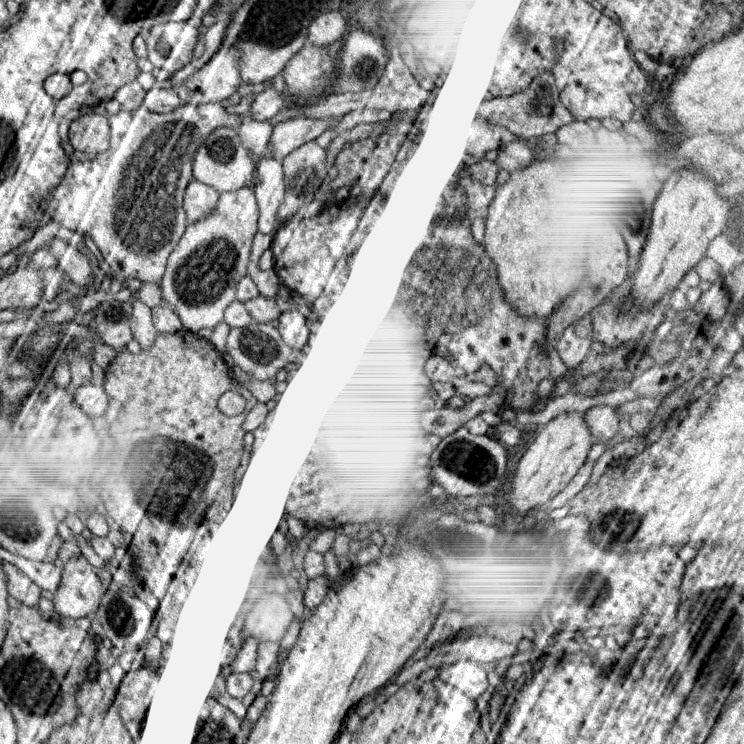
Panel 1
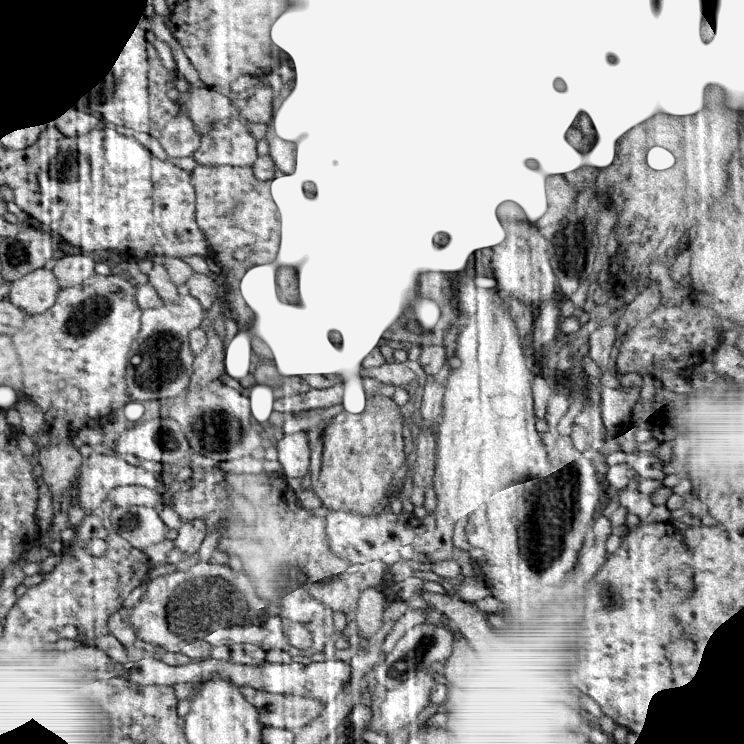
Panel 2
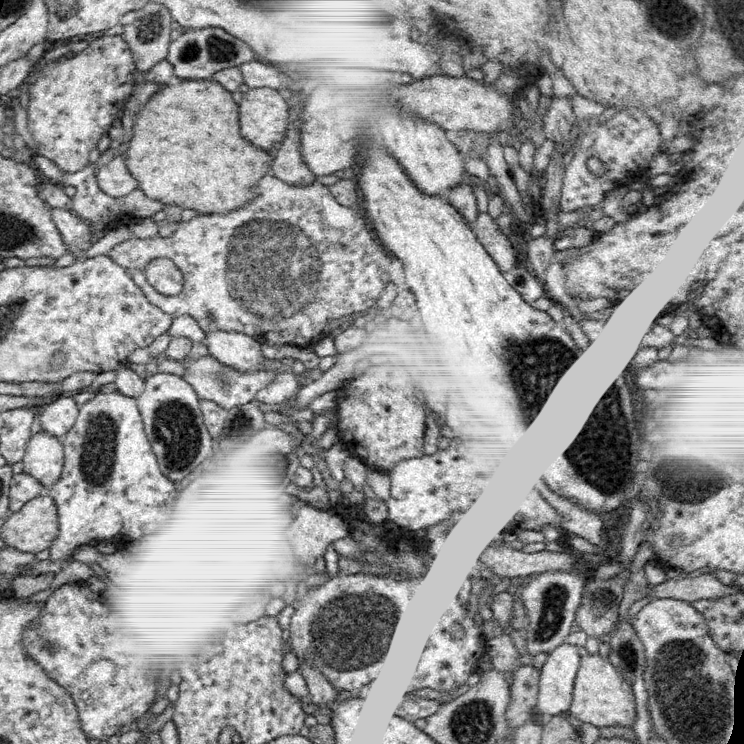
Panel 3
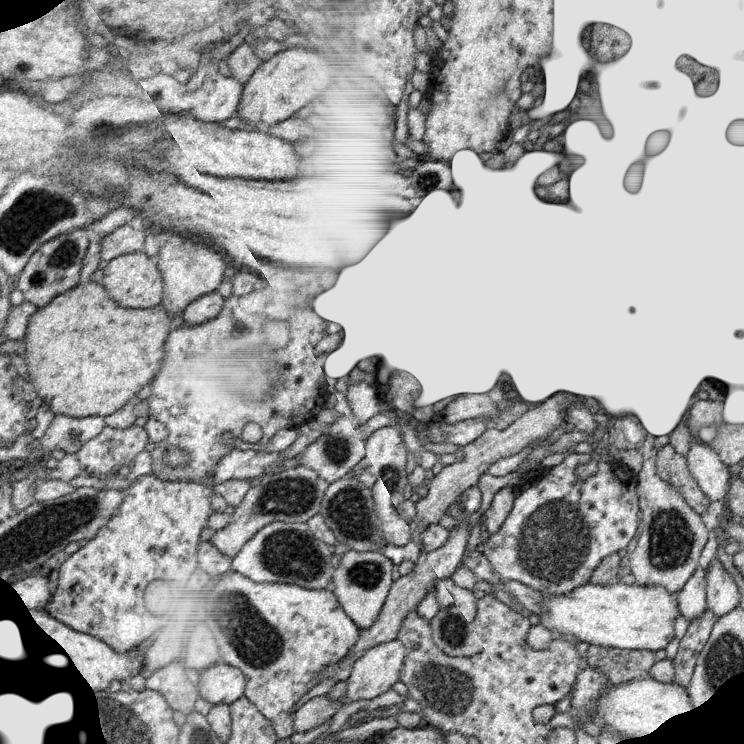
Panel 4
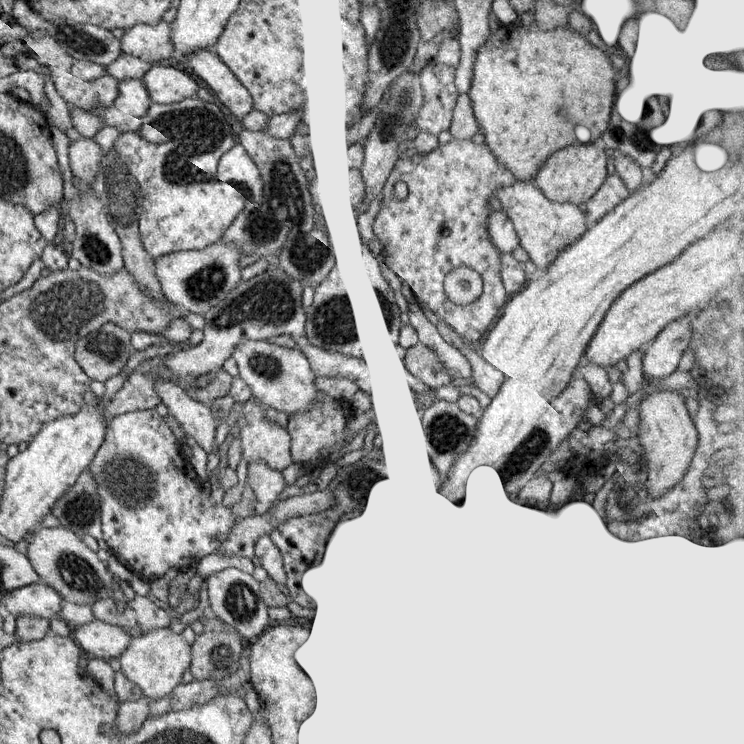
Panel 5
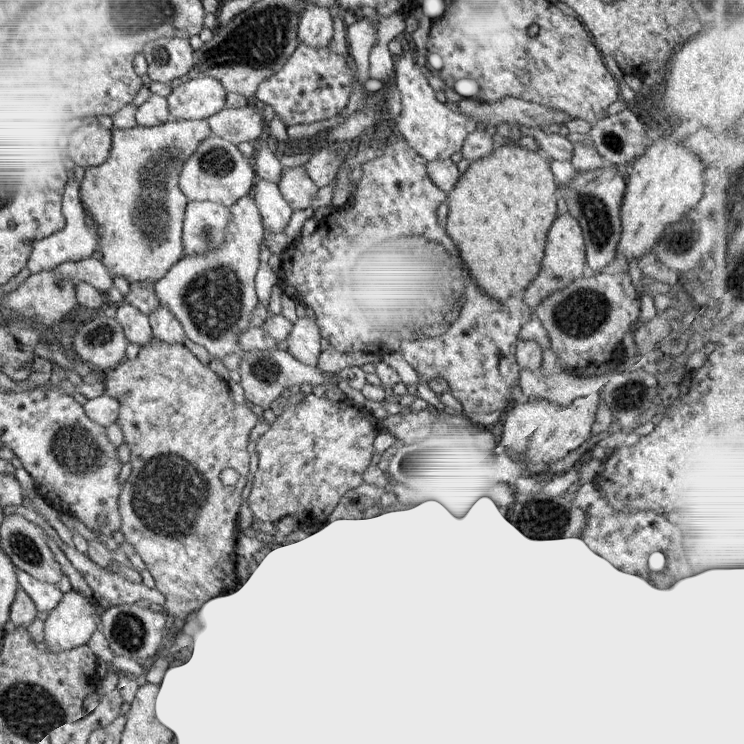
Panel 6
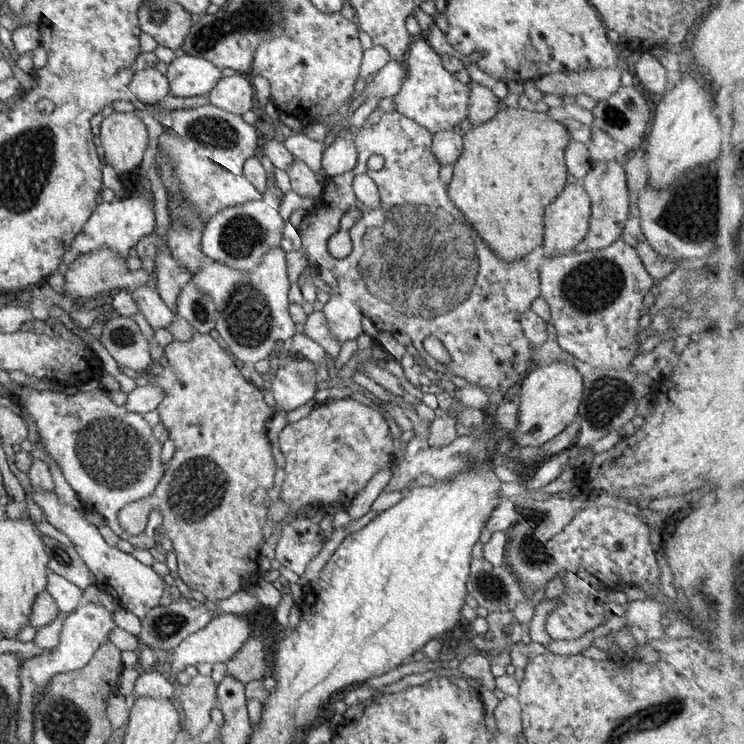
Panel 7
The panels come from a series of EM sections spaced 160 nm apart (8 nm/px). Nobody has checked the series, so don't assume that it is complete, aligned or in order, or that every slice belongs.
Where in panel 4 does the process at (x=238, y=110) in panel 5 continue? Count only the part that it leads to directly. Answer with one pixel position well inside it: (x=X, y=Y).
(x=167, y=647)

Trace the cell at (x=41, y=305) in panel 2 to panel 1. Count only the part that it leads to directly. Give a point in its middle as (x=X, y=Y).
(x=219, y=78)

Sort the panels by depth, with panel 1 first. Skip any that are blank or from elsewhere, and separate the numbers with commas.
1, 6, 7, 2, 3, 4, 5

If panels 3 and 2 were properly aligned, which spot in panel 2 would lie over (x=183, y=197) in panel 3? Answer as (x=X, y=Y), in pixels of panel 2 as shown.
(x=286, y=150)

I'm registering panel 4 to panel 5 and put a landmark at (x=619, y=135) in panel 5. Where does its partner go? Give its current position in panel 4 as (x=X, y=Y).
(x=72, y=267)

